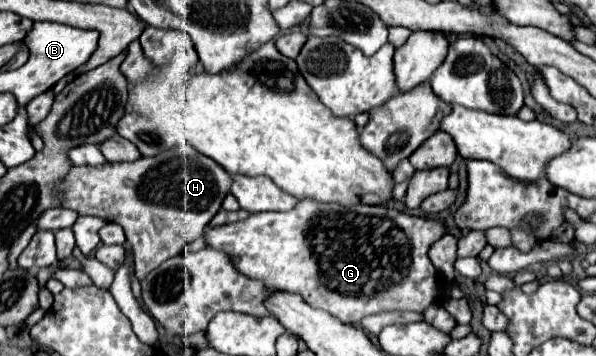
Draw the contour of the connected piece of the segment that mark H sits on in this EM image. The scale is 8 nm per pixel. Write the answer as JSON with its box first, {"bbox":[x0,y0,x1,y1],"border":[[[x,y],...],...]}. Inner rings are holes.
{"bbox":[58,150,232,280],"border":[[[166,150],[134,162],[106,164],[104,168],[74,166],[58,188],[64,192],[62,206],[76,210],[80,216],[98,216],[124,228],[126,242],[134,252],[136,276],[142,280],[152,268],[180,254],[186,244],[204,234],[230,192],[230,184],[232,176],[212,158],[196,152],[190,164],[176,150]]]}

